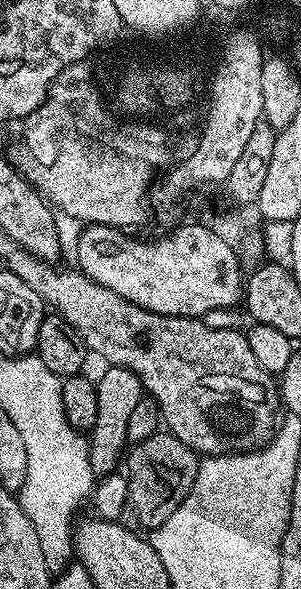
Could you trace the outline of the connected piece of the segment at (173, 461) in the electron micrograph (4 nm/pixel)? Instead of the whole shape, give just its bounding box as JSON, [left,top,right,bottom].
[125,430,200,530]

